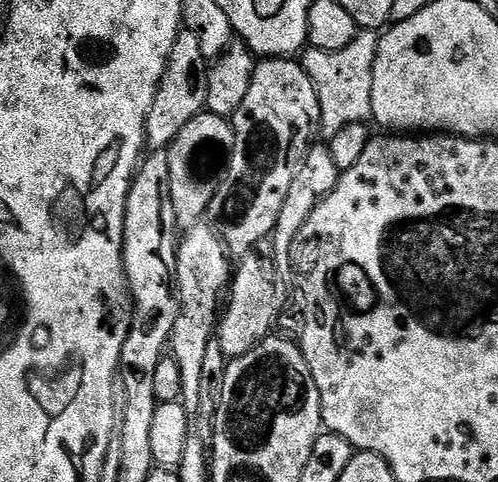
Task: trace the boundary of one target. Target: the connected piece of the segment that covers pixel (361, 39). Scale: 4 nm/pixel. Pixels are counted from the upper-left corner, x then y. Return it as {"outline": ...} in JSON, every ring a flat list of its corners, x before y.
{"outline":[[359,30,358,36,344,49,325,51,310,47,301,56,300,62,306,76,316,89,316,97,320,101,320,131,329,137,340,133,344,125,366,123,372,116,372,73,378,52,378,31]]}

